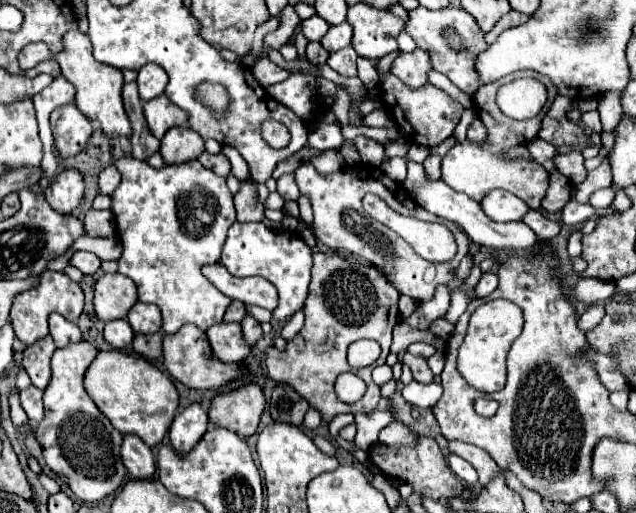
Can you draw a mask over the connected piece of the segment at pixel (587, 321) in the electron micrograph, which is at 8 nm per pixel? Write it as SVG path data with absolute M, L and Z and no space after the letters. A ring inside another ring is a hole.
M592 305L592 307L587 308L584 315L578 317L578 327L580 327L582 331L590 331L590 329L592 329L604 315L605 310L602 305Z

